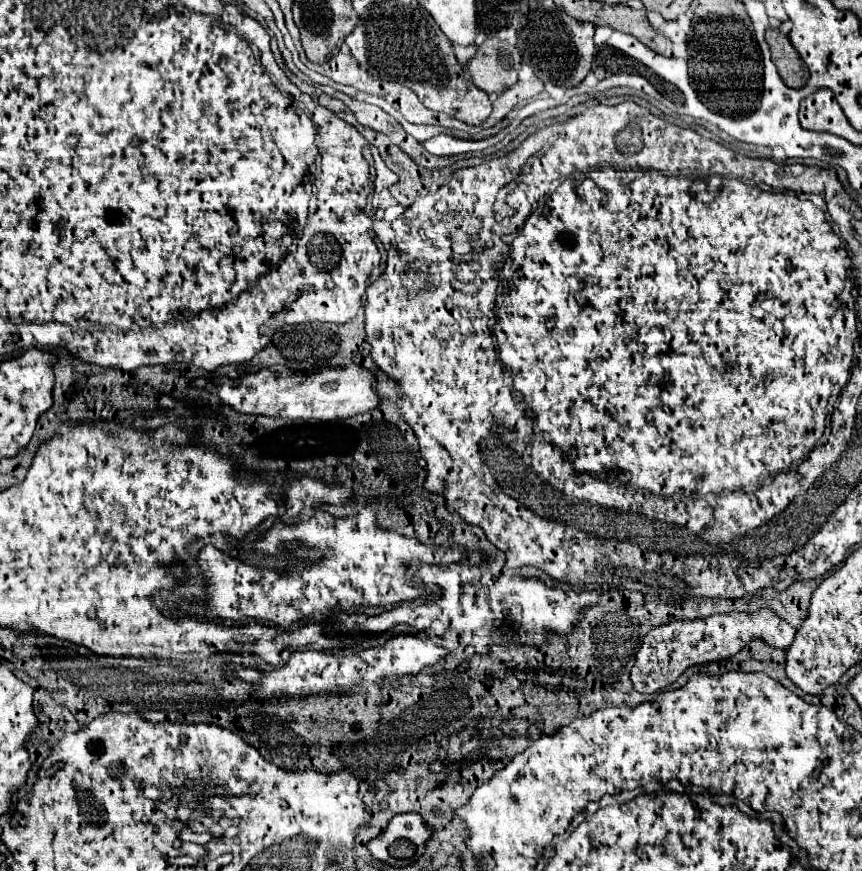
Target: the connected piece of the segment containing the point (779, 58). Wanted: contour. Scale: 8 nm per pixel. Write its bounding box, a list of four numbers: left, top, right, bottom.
[765,27,809,87]

